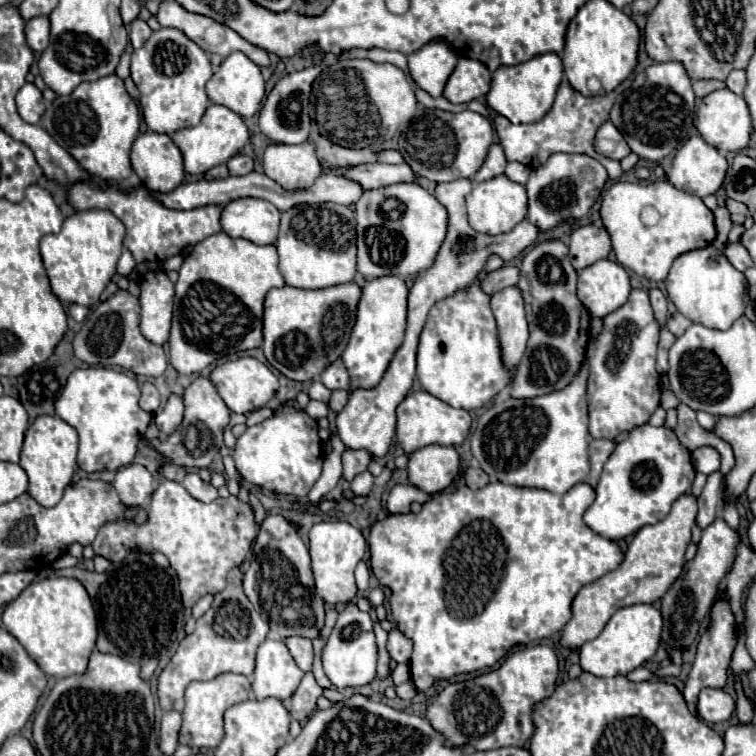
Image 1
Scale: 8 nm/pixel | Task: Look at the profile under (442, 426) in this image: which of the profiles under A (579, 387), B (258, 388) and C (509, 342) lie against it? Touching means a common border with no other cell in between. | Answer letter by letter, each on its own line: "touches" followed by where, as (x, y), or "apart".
A: touches (471, 430)
B: apart
C: apart

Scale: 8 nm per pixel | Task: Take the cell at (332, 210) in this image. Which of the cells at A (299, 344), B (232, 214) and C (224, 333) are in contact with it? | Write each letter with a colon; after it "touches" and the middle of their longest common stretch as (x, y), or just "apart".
A: touches (319, 288)
B: touches (278, 228)
C: touches (278, 265)

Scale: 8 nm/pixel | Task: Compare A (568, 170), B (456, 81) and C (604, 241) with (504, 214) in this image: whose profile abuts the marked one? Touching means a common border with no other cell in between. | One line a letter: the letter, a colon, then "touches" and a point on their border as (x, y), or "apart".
A: touches (527, 200)
B: apart
C: apart

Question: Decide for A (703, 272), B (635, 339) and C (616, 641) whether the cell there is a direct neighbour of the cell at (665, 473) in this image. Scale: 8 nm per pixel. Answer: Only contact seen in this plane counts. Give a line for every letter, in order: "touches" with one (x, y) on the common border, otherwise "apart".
A: apart
B: touches (639, 426)
C: apart

